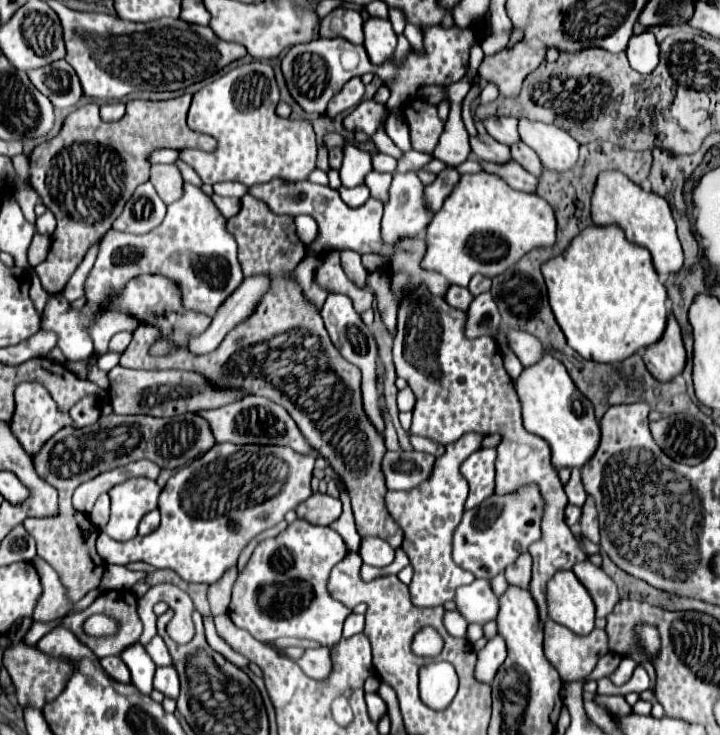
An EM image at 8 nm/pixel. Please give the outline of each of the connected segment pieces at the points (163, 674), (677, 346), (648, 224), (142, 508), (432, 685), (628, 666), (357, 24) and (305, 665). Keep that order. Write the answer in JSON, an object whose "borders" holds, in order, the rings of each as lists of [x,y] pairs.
{"borders":[[[[163,666],[157,668],[155,678],[153,678],[153,688],[159,690],[161,694],[165,694],[167,698],[177,698],[179,696],[179,678],[173,666]]],[[[671,312],[659,344],[651,344],[651,348],[645,348],[641,356],[647,370],[661,382],[667,382],[673,376],[681,374],[685,366],[685,348],[681,340],[681,328]]],[[[607,170],[597,176],[595,190],[591,196],[591,216],[597,226],[607,226],[613,222],[619,224],[625,230],[629,242],[645,246],[651,252],[653,266],[663,282],[671,272],[677,272],[683,266],[683,250],[667,200],[653,192],[645,192],[619,170]]],[[[131,478],[117,484],[111,492],[111,518],[105,526],[107,536],[115,540],[131,540],[137,536],[139,520],[157,508],[161,488],[147,478]]],[[[435,662],[421,668],[419,674],[421,700],[433,708],[443,710],[457,694],[457,674],[449,662]]],[[[625,656],[621,658],[621,664],[609,674],[609,680],[616,686],[622,686],[625,682],[629,682],[629,678],[633,676],[633,670],[635,670],[635,660]]],[[[337,8],[321,20],[323,38],[347,38],[353,44],[363,44],[363,18],[357,10]]],[[[315,648],[315,650],[305,650],[303,656],[297,660],[297,666],[311,678],[323,680],[331,672],[331,658],[329,658],[329,648]]]]}

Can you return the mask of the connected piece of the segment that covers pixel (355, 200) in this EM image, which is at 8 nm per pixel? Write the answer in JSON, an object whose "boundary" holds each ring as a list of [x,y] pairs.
{"boundary":[[[361,184],[361,186],[357,186],[357,188],[345,188],[345,186],[341,186],[341,188],[339,188],[339,194],[341,194],[341,198],[343,198],[343,202],[345,202],[347,206],[359,208],[359,206],[363,206],[363,204],[367,202],[367,198],[369,198],[369,188],[367,188],[365,184]]]}

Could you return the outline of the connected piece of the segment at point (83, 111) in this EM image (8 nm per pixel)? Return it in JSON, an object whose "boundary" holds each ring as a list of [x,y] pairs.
{"boundary":[[[183,94],[173,100],[165,102],[151,102],[151,100],[131,100],[127,102],[127,112],[117,122],[103,122],[99,118],[99,106],[95,102],[85,104],[77,110],[73,110],[59,130],[59,134],[39,146],[31,152],[31,186],[43,200],[43,204],[55,214],[57,228],[51,236],[51,250],[47,254],[47,260],[35,266],[35,272],[41,280],[41,286],[47,294],[61,294],[67,280],[75,272],[75,268],[85,258],[85,252],[97,244],[103,234],[111,228],[113,220],[121,214],[125,202],[133,196],[135,188],[149,178],[151,164],[147,162],[149,152],[157,148],[197,148],[211,152],[215,150],[215,140],[207,134],[199,134],[187,128],[187,110],[189,110],[191,94]]]}

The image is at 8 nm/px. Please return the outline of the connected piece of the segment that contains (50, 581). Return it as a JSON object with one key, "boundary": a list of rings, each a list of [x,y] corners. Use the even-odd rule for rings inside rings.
{"boundary":[[[23,548],[23,558],[3,558],[3,566],[11,562],[33,562],[35,570],[39,572],[39,580],[43,582],[43,596],[39,596],[39,604],[35,606],[35,620],[37,622],[51,622],[57,617],[65,615],[73,608],[73,604],[67,600],[65,588],[57,576],[57,572],[39,556],[35,556],[35,548]]]}

